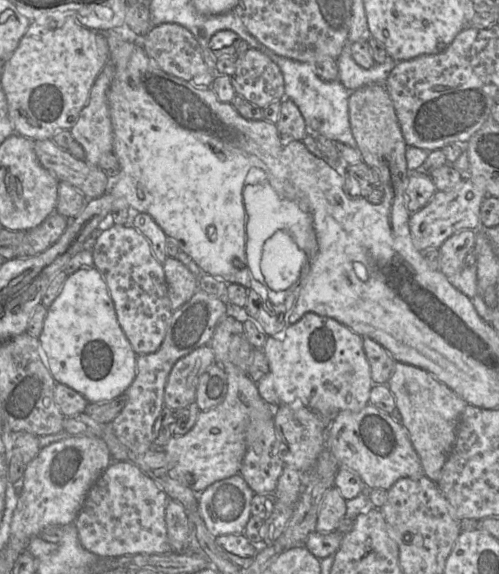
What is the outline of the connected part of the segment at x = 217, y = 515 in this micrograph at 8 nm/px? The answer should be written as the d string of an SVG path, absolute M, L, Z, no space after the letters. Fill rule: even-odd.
M239 473L216 481L198 494L198 512L214 536L242 534L251 515L253 490Z

